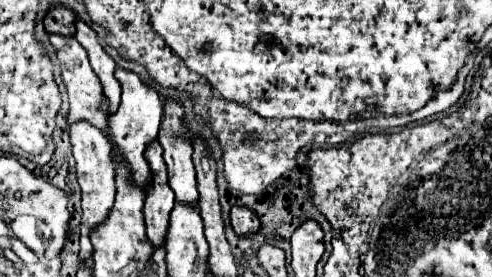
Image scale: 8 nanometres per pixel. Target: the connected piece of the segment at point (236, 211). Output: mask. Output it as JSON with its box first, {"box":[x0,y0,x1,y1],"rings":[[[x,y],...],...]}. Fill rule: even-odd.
{"box":[231,206,259,234],"rings":[[[233,206],[231,208],[231,226],[237,234],[251,234],[259,228],[259,218],[247,206]]]}

